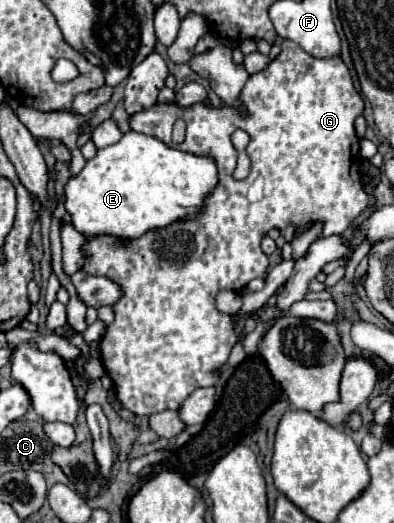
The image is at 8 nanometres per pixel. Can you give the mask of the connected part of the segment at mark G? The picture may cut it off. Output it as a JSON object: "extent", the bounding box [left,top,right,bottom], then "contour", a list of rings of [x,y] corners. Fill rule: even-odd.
{"extent":[84,40,368,414],"contour":[[[284,40],[282,42],[282,52],[278,54],[278,58],[274,58],[266,70],[262,70],[260,74],[254,74],[250,76],[250,80],[246,82],[244,90],[242,90],[242,102],[246,106],[246,110],[250,112],[250,116],[240,116],[234,108],[208,108],[206,104],[194,104],[190,108],[178,108],[176,104],[154,104],[152,108],[148,110],[142,110],[138,114],[132,116],[130,120],[130,128],[134,132],[142,132],[142,134],[148,134],[148,136],[154,136],[158,140],[162,140],[166,146],[170,148],[178,148],[178,150],[186,150],[186,152],[192,152],[192,154],[210,154],[214,156],[216,164],[218,164],[218,186],[214,188],[214,192],[210,194],[210,198],[206,200],[206,206],[202,208],[202,214],[196,216],[196,218],[188,218],[188,220],[178,220],[162,230],[152,230],[136,240],[130,240],[128,244],[124,244],[120,238],[112,238],[112,236],[98,236],[98,238],[92,238],[88,244],[86,244],[86,264],[84,264],[84,270],[92,276],[108,276],[110,280],[118,282],[124,290],[122,298],[114,304],[114,312],[116,312],[116,318],[114,322],[106,328],[106,336],[102,338],[100,342],[100,352],[102,352],[102,364],[106,368],[106,372],[110,374],[114,386],[116,386],[116,392],[118,392],[118,400],[122,402],[124,408],[136,412],[136,414],[154,414],[154,412],[162,412],[162,410],[178,410],[180,404],[184,402],[184,398],[194,392],[196,388],[202,388],[202,386],[214,386],[218,376],[212,374],[220,364],[224,364],[228,360],[228,354],[230,350],[234,348],[236,344],[236,332],[232,328],[232,318],[228,314],[220,314],[216,308],[214,308],[214,298],[218,294],[220,288],[230,288],[230,290],[240,290],[244,288],[252,278],[264,278],[266,274],[266,268],[268,268],[268,256],[262,252],[260,248],[260,242],[262,242],[262,236],[268,234],[270,228],[278,228],[278,230],[284,230],[288,222],[294,222],[296,226],[304,224],[304,222],[318,222],[318,220],[324,220],[324,230],[320,236],[330,236],[330,234],[342,234],[350,224],[352,220],[368,206],[368,196],[362,188],[362,180],[360,180],[360,140],[356,138],[356,132],[354,132],[354,120],[358,114],[362,114],[364,110],[364,100],[362,96],[358,94],[358,90],[354,88],[354,82],[352,82],[352,76],[348,72],[348,66],[342,62],[342,58],[314,58],[310,56],[308,52],[304,52],[296,42],[292,40]],[[182,118],[186,122],[186,138],[182,144],[174,144],[172,142],[172,126],[174,122]],[[242,128],[244,132],[250,134],[250,144],[246,146],[246,152],[250,156],[250,162],[252,162],[252,170],[248,174],[248,178],[244,180],[234,180],[232,178],[232,172],[234,172],[234,166],[236,166],[236,158],[238,158],[238,150],[234,148],[232,144],[232,134],[234,130]],[[156,240],[160,244],[158,252],[152,254],[152,246],[146,246],[146,242],[152,242]]]}

